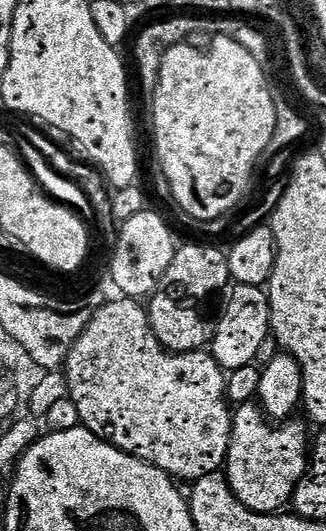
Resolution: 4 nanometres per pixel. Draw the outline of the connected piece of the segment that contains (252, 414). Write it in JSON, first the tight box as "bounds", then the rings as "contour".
{"bounds":[223,403,310,514],"contour":[[[256,403],[241,405],[232,414],[232,434],[223,472],[226,474],[226,480],[232,493],[252,513],[279,514],[283,510],[280,508],[291,502],[298,483],[308,472],[310,433],[308,437],[307,431],[304,430],[305,422],[303,420],[301,420],[302,422],[296,420],[289,419],[277,425],[269,423],[265,418],[264,410]]]}

